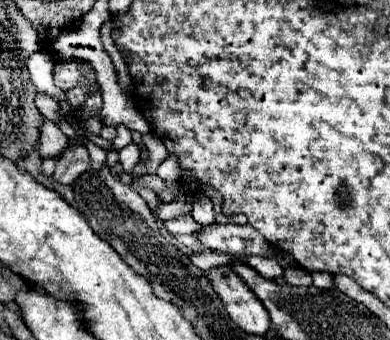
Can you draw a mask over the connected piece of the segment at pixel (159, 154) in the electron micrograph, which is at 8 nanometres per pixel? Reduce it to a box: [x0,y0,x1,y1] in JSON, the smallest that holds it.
[142,133,168,174]

